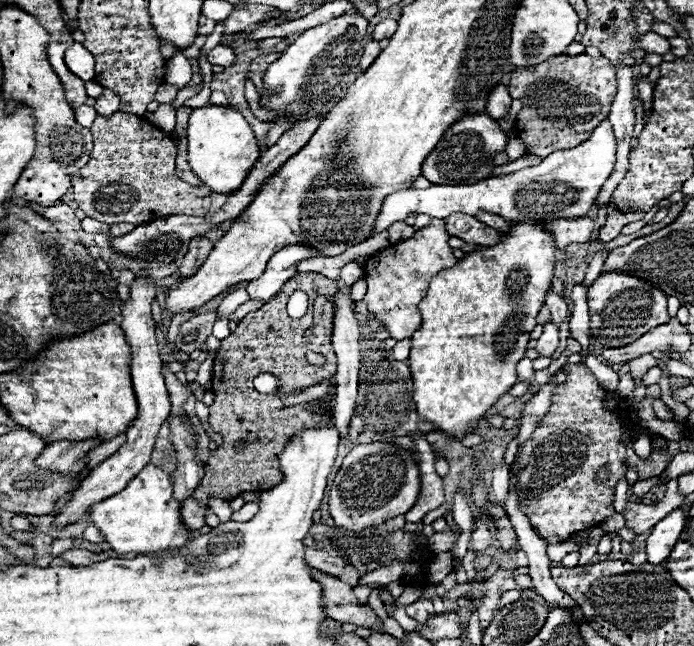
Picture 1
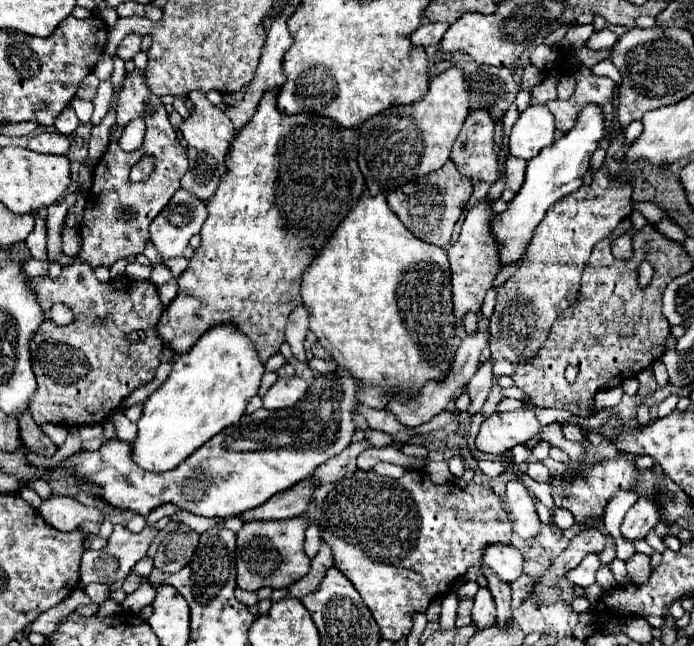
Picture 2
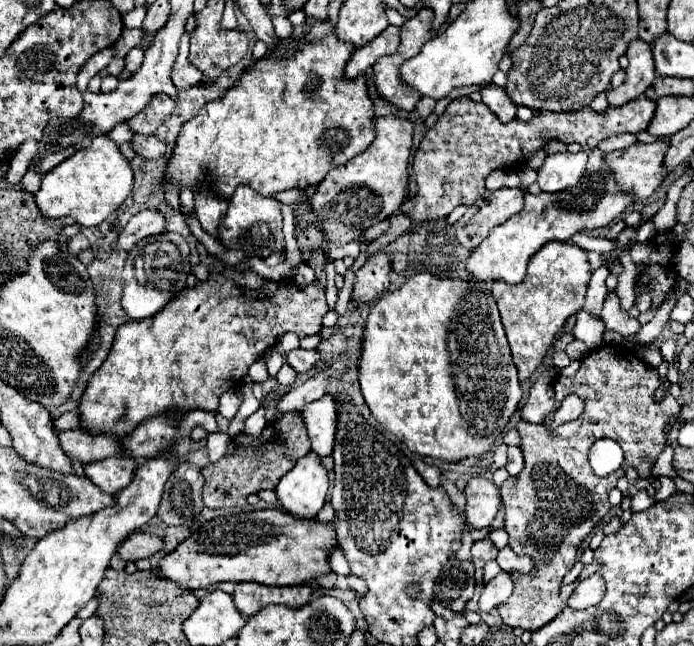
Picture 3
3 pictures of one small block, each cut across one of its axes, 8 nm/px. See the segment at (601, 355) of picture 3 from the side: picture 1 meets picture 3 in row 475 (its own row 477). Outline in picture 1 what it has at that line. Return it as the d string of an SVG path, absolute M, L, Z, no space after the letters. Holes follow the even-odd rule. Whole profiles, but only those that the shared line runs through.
M566 364L564 368L566 382L558 384L550 412L516 456L520 464L522 512L542 538L556 534L560 540L598 526L614 514L614 488L630 468L638 470L640 480L648 480L658 476L670 460L668 444L664 448L652 448L648 458L636 456L632 444L626 446L620 440L622 434L632 436L638 426L628 420L628 410L620 406L606 408L606 390L584 364ZM604 464L610 466L610 476L606 482L598 482L596 472Z

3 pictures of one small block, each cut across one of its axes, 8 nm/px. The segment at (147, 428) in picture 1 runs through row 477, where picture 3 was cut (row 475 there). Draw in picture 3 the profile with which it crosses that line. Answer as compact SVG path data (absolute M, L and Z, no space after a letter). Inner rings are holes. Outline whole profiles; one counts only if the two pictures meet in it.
M112 456L112 458L104 458L104 462L86 464L84 470L86 470L86 476L98 488L102 488L108 494L118 494L132 482L136 474L136 466L138 462L132 458Z

